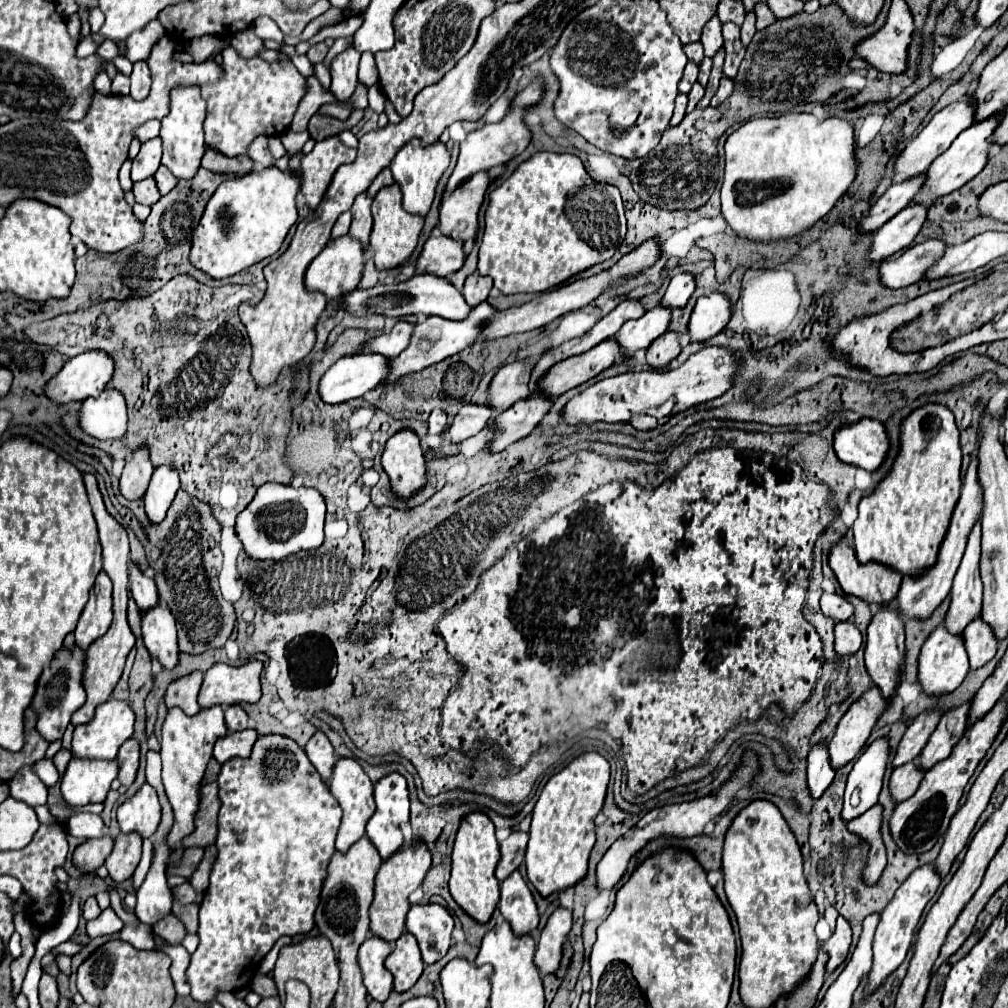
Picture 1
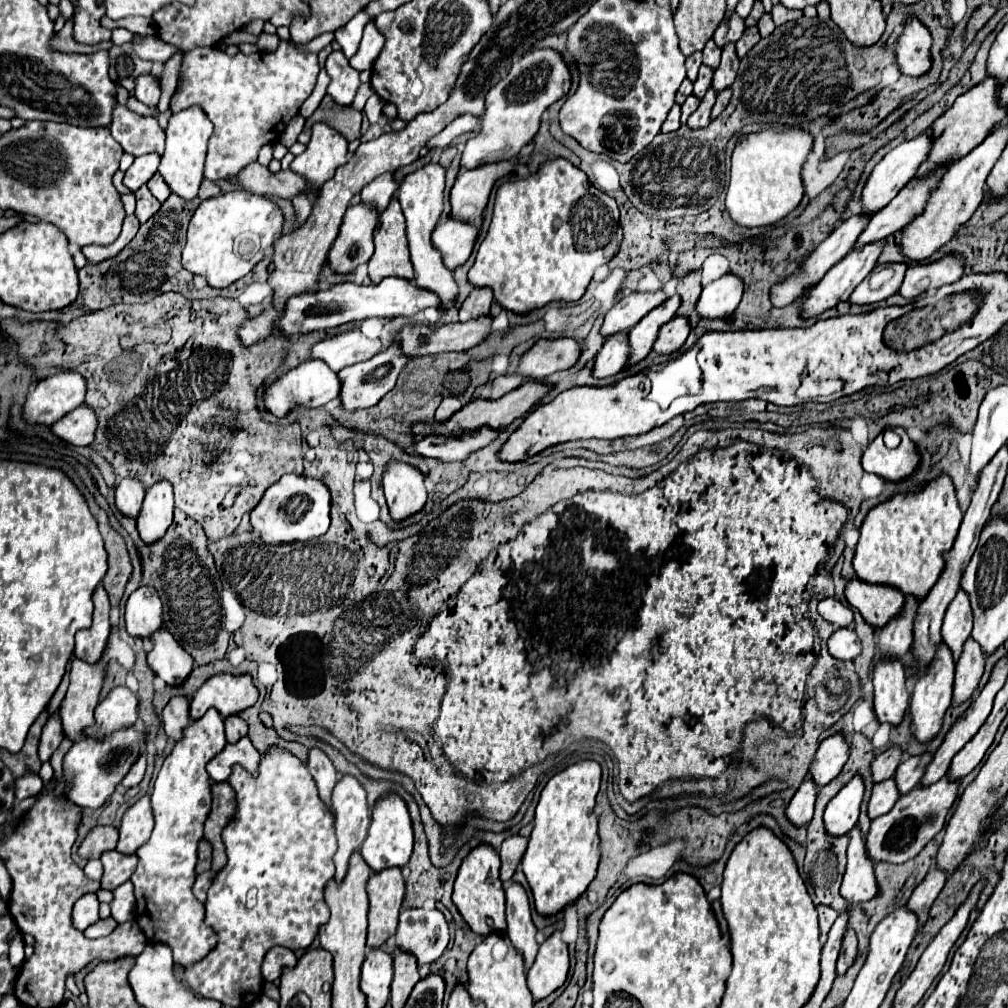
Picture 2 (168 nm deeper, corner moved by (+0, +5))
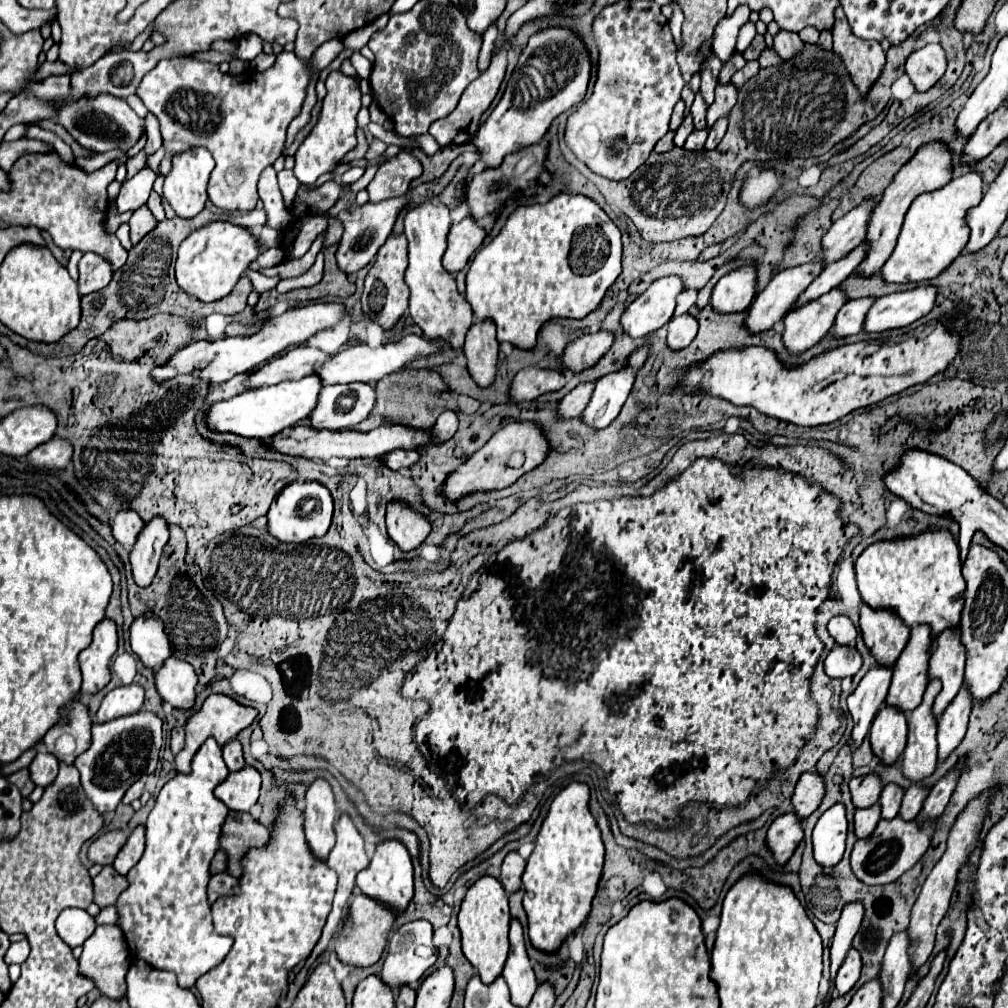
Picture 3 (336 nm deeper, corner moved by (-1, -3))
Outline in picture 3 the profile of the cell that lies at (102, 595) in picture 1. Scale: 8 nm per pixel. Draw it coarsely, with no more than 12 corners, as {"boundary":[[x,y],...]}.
{"boundary":[[104,617],[78,655],[82,693],[110,681],[116,623]]}

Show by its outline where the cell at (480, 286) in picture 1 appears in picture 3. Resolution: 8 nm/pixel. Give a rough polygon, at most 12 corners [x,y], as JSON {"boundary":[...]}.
{"boundary":[[492,319],[472,323],[464,353],[474,381],[488,387],[498,367]]}

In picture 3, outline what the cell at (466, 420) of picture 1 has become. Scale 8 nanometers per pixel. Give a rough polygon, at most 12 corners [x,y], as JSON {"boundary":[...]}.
{"boundary":[[526,367],[514,375],[508,401],[532,401],[564,387],[560,371]]}

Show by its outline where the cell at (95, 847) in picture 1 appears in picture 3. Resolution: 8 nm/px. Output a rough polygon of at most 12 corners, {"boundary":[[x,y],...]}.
{"boundary":[[108,831],[88,847],[90,863],[112,865],[126,843],[122,831]]}

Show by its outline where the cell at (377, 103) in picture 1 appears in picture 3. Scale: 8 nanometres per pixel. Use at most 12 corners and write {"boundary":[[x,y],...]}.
{"boundary":[[429,133],[414,137],[429,156],[440,149]]}

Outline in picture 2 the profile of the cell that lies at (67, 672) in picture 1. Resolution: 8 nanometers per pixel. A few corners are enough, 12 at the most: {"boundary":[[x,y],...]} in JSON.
{"boundary":[[59,715],[49,717],[39,743],[43,763],[55,753],[63,741]]}

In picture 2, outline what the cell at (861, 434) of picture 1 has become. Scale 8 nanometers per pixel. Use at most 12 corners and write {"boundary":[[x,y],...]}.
{"boundary":[[903,427],[901,445],[883,435],[863,453],[863,469],[895,483],[917,471],[921,457]]}

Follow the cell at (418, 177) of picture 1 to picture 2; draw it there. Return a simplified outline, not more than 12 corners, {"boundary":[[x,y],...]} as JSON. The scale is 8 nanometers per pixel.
{"boundary":[[429,163],[407,175],[399,203],[407,219],[415,285],[459,295],[431,233],[443,213],[445,169]]}

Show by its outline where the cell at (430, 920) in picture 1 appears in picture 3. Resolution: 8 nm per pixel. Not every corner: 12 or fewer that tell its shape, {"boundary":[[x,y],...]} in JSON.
{"boundary":[[424,919],[398,927],[380,973],[392,989],[418,985],[436,963],[420,957],[434,949],[434,929]]}

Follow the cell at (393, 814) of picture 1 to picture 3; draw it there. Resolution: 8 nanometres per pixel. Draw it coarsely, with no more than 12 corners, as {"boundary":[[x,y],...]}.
{"boundary":[[396,839],[376,847],[356,885],[368,897],[404,911],[414,867]]}

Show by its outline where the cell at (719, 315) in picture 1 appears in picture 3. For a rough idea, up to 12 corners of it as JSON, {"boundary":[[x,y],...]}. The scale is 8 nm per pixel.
{"boundary":[[746,265],[714,285],[716,313],[748,309],[756,293],[756,271]]}

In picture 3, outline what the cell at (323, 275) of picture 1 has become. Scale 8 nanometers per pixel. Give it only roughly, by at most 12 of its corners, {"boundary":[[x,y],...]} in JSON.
{"boundary":[[406,197],[354,207],[342,219],[338,267],[356,273],[392,233]]}

